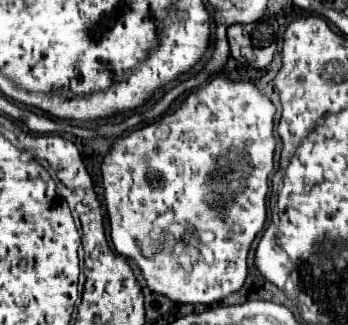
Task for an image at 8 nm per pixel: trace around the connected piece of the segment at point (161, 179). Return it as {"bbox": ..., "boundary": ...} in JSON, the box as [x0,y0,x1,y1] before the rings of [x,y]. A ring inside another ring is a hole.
{"bbox":[101,73,276,305],"boundary":[[[219,73],[211,77],[203,87],[191,91],[183,103],[171,111],[165,113],[159,121],[141,127],[137,131],[131,131],[125,137],[117,137],[111,145],[111,149],[103,155],[101,163],[101,177],[103,177],[103,197],[107,207],[107,217],[111,225],[111,241],[115,245],[115,251],[131,261],[141,269],[143,279],[147,281],[147,287],[159,295],[165,295],[167,299],[175,303],[189,303],[189,305],[209,305],[225,299],[231,293],[237,293],[245,279],[247,279],[247,255],[251,249],[251,243],[257,234],[263,230],[267,219],[267,194],[269,192],[269,173],[274,169],[275,141],[273,141],[273,115],[276,108],[271,99],[249,79],[231,79],[227,73]],[[189,231],[189,237],[194,234],[198,238],[198,246],[193,246],[193,240],[189,238],[189,246],[171,246],[182,240],[181,233]]]}

